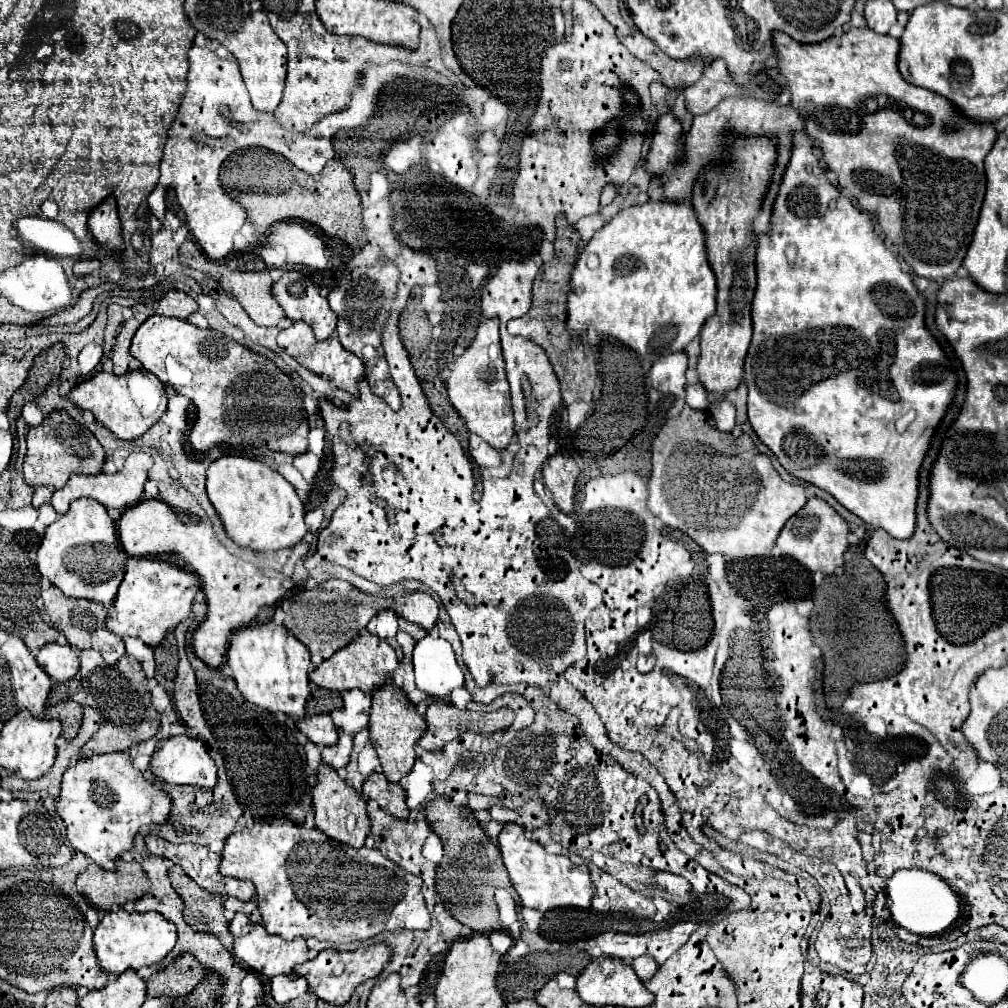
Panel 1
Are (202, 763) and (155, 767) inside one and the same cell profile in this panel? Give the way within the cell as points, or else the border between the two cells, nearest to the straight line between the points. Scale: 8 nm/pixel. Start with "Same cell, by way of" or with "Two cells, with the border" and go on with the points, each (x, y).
Same cell, by way of (177, 768)

